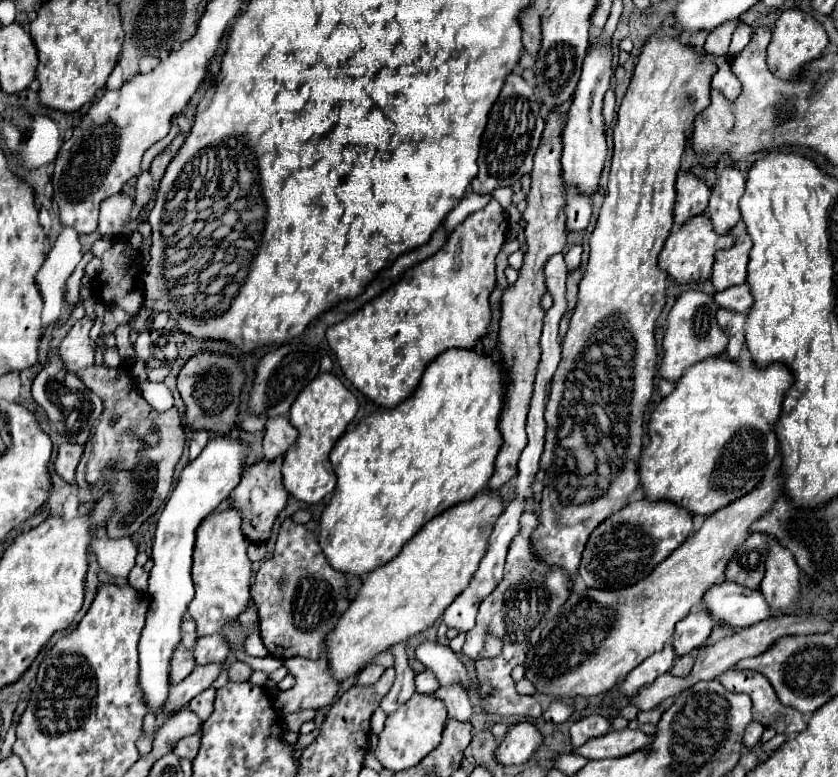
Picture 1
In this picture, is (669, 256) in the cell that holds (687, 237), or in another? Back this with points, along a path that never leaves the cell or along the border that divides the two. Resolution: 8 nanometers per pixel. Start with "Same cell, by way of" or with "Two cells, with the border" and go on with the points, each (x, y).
Same cell, by way of (670, 256)

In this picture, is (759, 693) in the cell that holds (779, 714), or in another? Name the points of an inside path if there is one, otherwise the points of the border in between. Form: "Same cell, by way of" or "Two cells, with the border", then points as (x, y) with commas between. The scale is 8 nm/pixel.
Same cell, by way of (768, 703)

